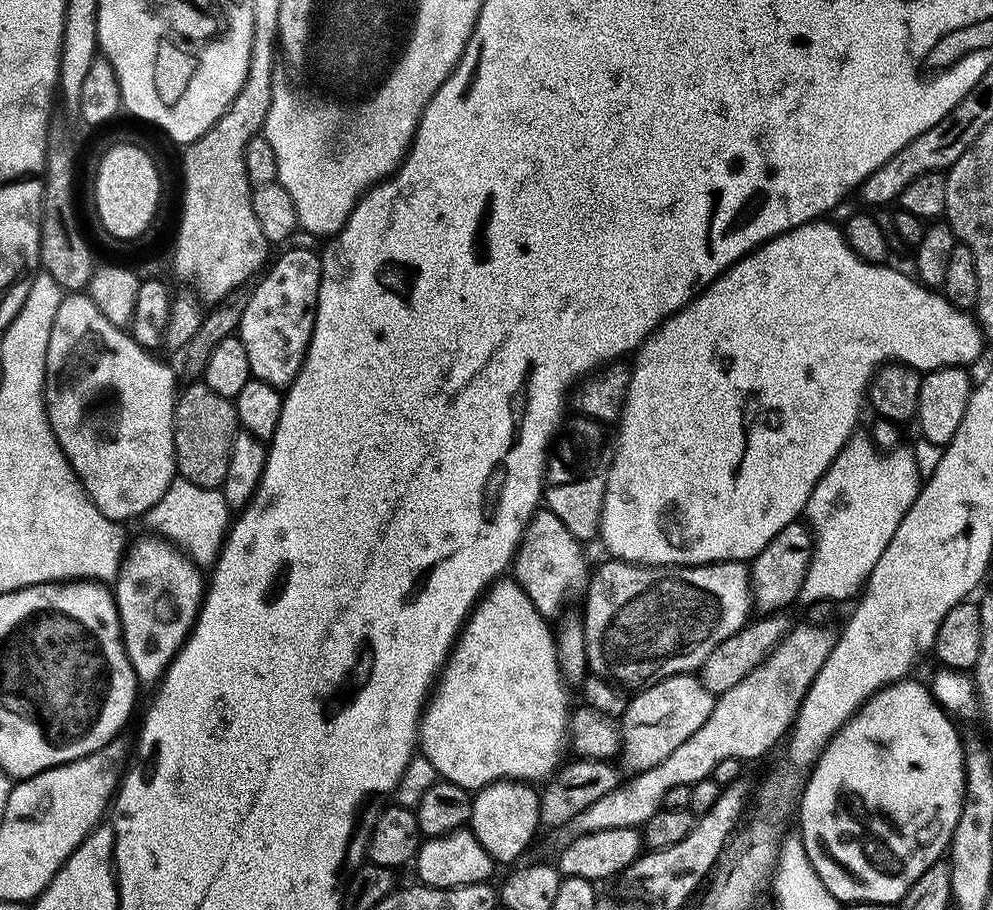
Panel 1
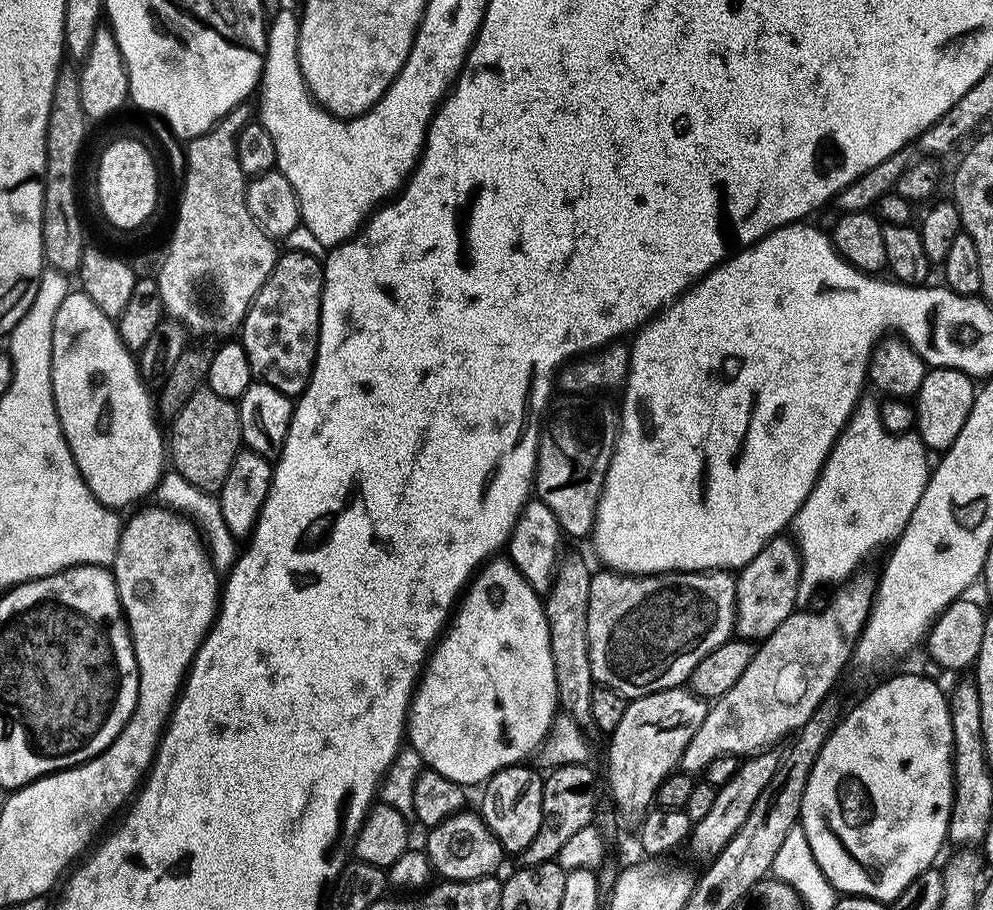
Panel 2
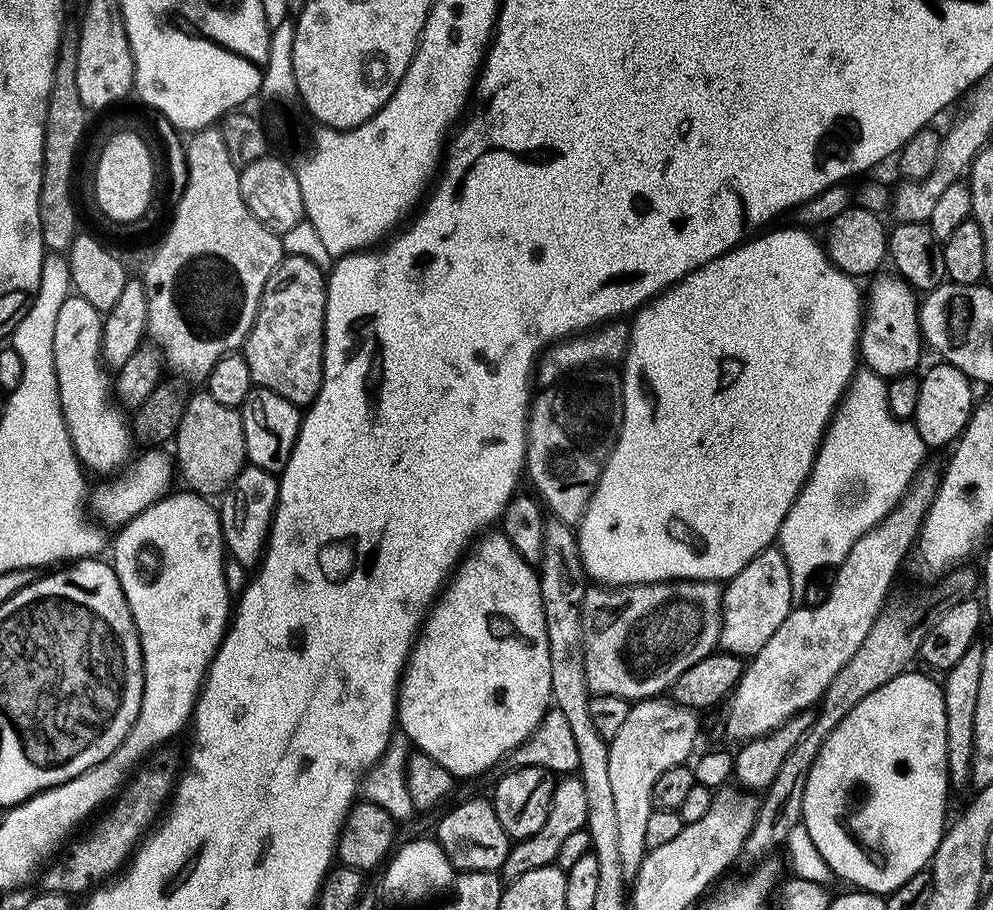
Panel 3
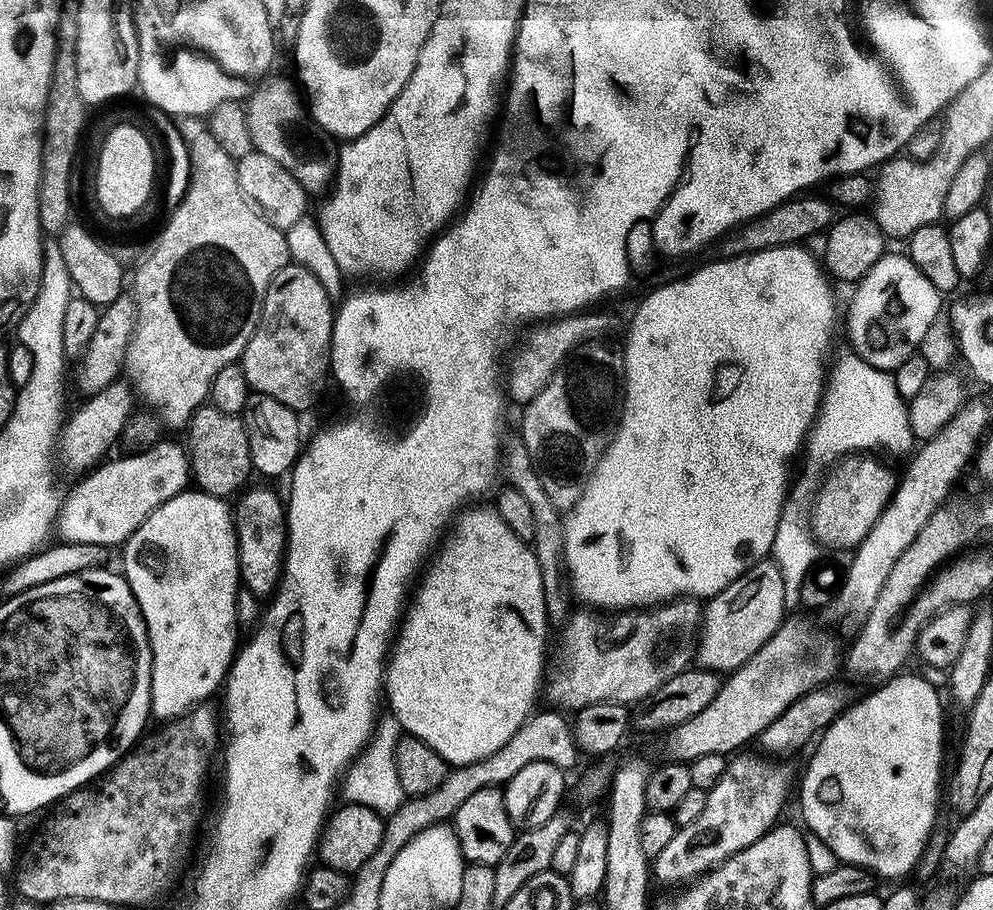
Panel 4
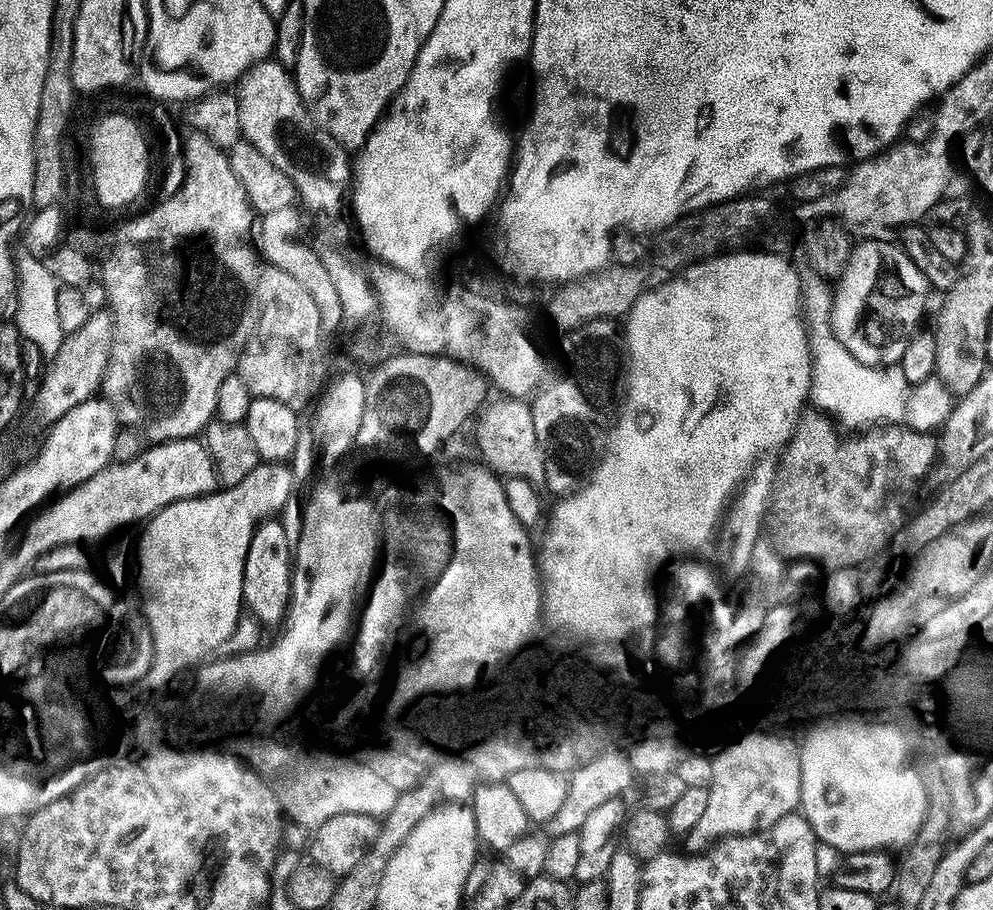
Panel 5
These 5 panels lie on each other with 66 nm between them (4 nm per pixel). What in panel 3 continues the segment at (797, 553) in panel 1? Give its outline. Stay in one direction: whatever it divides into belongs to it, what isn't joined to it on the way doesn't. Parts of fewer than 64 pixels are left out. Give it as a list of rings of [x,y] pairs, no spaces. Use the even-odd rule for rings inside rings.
[[[779,547],[764,548],[737,576],[723,585],[719,647],[732,656],[751,658],[766,646],[766,642],[770,642],[770,634],[786,622],[792,611],[790,566],[786,566],[786,558]]]

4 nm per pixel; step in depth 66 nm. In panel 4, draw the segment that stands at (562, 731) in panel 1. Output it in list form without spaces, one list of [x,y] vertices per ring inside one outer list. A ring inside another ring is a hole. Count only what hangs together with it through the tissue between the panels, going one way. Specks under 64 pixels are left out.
[[[480,506],[465,507],[455,517],[450,531],[443,537],[442,543],[439,545],[438,554],[433,555],[427,561],[426,567],[411,593],[410,603],[407,605],[400,627],[394,637],[394,643],[386,661],[382,689],[383,695],[386,697],[386,704],[392,707],[397,722],[404,727],[403,731],[409,736],[426,742],[426,746],[430,746],[430,750],[437,752],[449,766],[473,764],[494,754],[494,750],[502,750],[502,746],[506,746],[506,742],[510,742],[510,738],[514,738],[518,726],[522,726],[522,722],[526,722],[537,707],[536,695],[539,692],[541,695],[542,681],[546,676],[544,647],[548,644],[550,623],[544,601],[542,572],[539,570],[538,558],[533,552],[533,545],[527,540],[518,538],[518,534],[514,534],[514,530],[510,530],[510,526],[506,524],[502,514],[495,507],[476,507]]]

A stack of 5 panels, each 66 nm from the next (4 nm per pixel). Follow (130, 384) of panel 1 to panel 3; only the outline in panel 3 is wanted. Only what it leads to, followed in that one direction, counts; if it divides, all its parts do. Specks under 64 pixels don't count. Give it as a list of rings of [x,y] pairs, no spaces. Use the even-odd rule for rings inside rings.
[[[68,296],[58,312],[58,322],[54,322],[54,370],[58,374],[58,398],[76,459],[89,473],[116,474],[133,455],[134,433],[125,409],[110,395],[110,376],[102,363],[100,347],[103,329],[100,310],[82,296]]]

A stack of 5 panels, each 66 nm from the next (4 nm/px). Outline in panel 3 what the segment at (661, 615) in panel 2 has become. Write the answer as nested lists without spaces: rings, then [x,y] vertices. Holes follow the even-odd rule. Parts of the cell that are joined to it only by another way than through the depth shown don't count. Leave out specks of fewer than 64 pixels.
[[[669,580],[658,584],[626,584],[623,586],[588,586],[581,602],[581,634],[585,660],[585,676],[589,693],[598,696],[621,696],[623,700],[635,702],[659,697],[671,689],[672,684],[694,662],[713,655],[720,640],[720,598],[722,588],[715,580]]]

